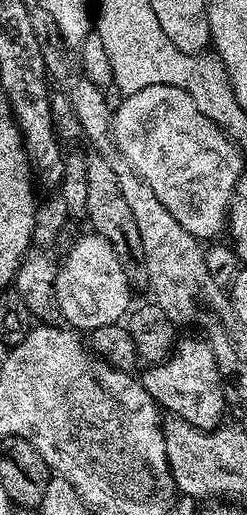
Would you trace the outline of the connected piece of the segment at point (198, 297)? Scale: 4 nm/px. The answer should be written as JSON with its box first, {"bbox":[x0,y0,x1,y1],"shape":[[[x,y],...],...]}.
{"bbox":[113,161,229,324],"shape":[[[115,161],[113,168],[118,173],[120,192],[124,192],[124,200],[128,200],[136,216],[136,228],[140,228],[140,244],[144,244],[142,260],[146,263],[146,281],[148,290],[154,293],[153,301],[176,324],[192,321],[201,302],[207,302],[218,314],[229,315],[227,291],[216,285],[209,275],[203,243],[180,228],[176,216],[156,200],[156,192],[152,192],[152,188],[148,188],[145,180],[125,161]]]}

